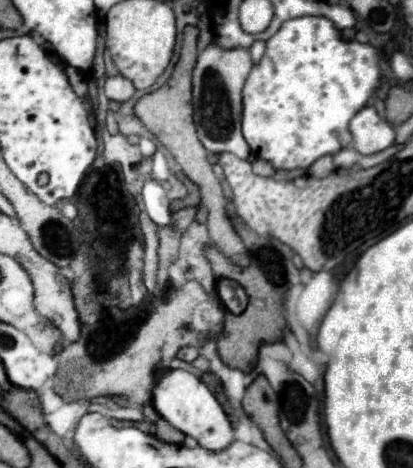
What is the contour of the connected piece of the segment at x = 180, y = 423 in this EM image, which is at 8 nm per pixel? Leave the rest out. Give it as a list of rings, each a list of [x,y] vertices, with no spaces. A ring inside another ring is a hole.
[[[160,370],[156,374],[156,386],[152,390],[152,404],[156,412],[174,428],[198,440],[198,446],[210,452],[224,450],[234,442],[234,430],[224,414],[220,402],[214,398],[210,388],[186,370]]]

